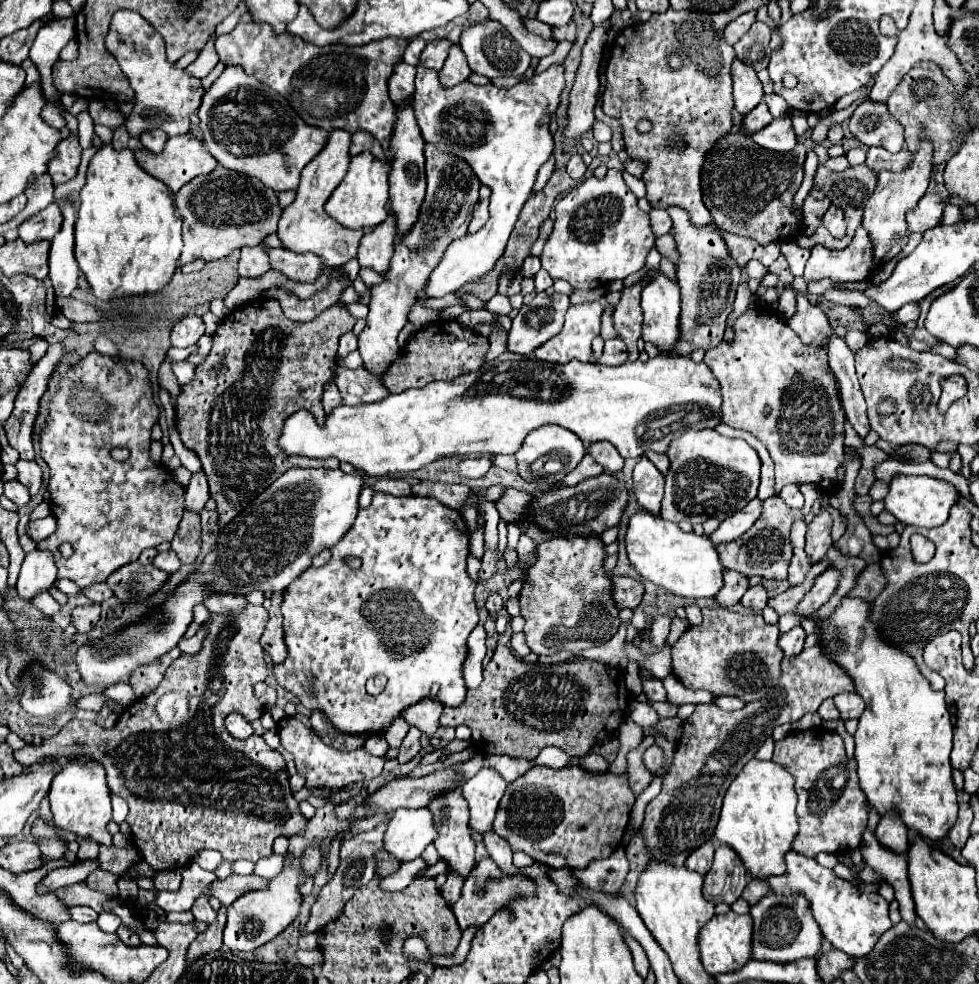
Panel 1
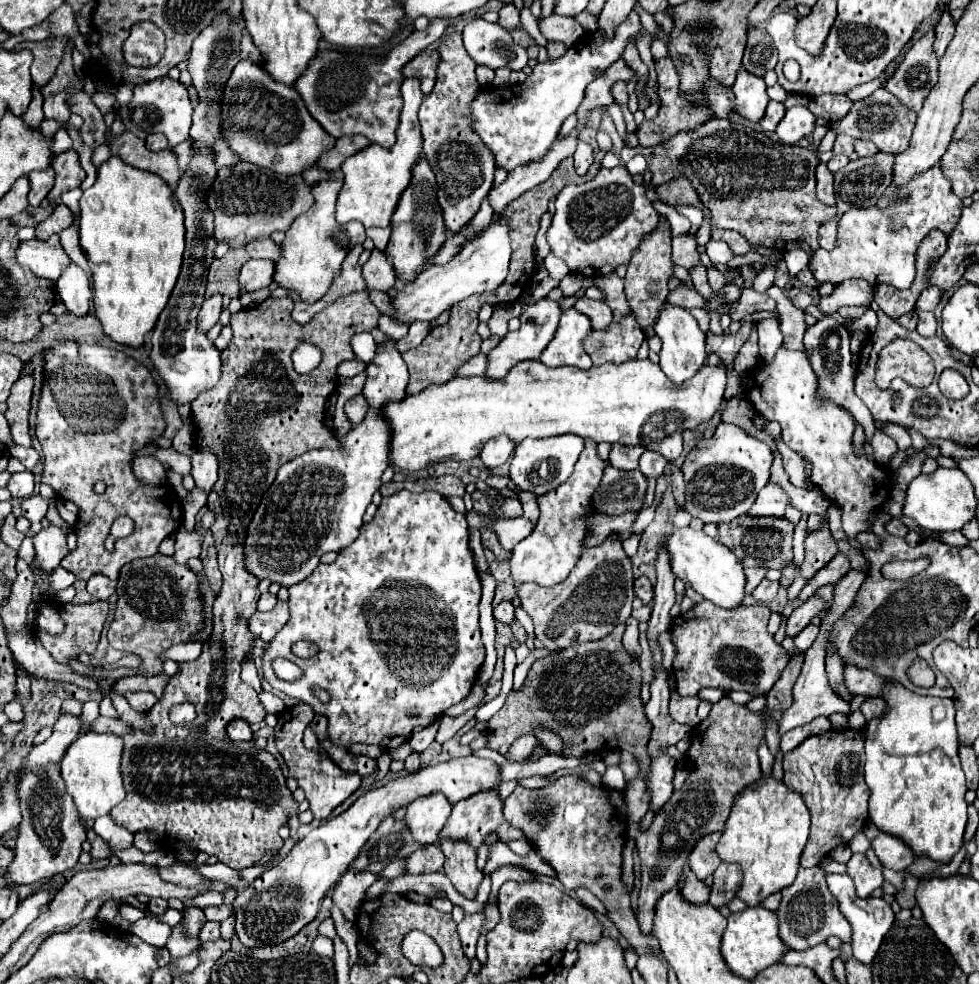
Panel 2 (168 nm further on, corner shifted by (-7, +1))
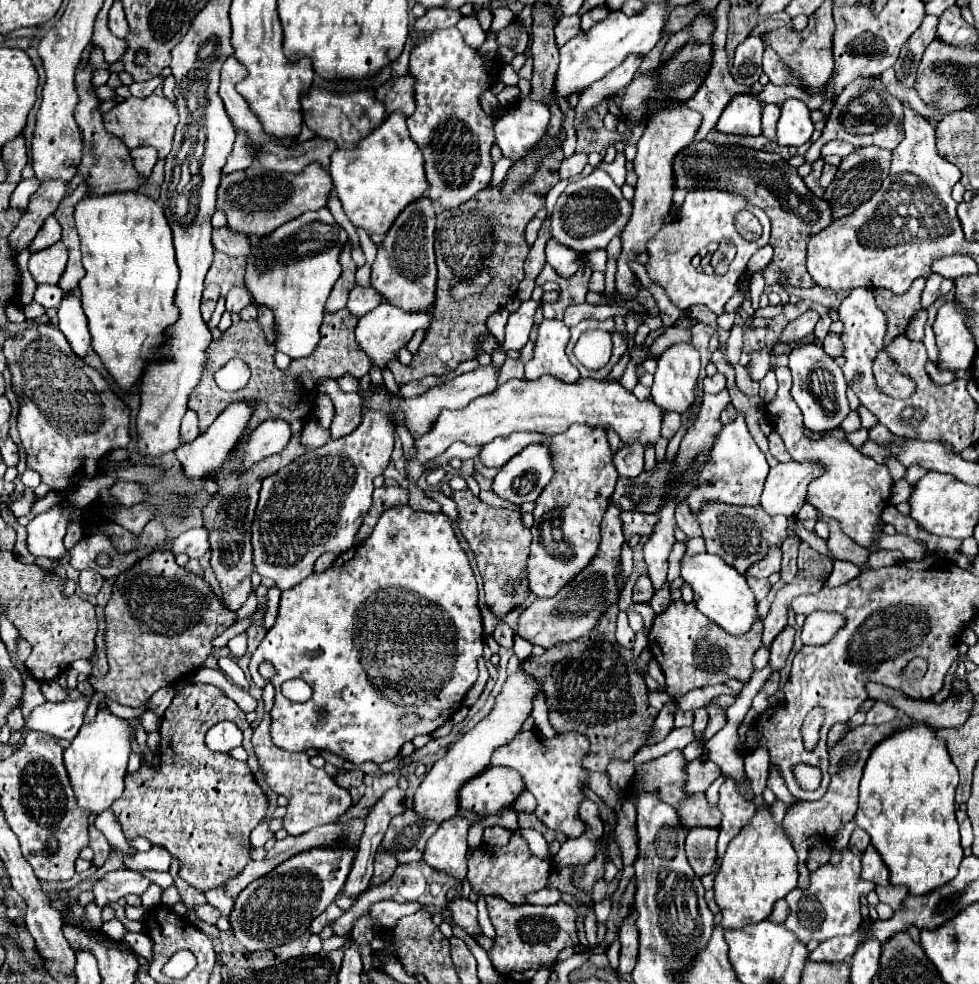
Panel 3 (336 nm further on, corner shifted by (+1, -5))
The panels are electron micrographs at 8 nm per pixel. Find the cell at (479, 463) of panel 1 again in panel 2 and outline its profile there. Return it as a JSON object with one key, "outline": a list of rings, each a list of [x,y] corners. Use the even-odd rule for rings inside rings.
{"outline":[[[497,436],[485,444],[481,450],[481,460],[487,468],[497,468],[507,462],[507,458],[513,454],[515,444],[509,440],[509,436]]]}

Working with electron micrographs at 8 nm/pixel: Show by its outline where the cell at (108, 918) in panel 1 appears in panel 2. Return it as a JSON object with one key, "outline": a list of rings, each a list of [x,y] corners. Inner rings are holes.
{"outline":[[[123,904],[119,908],[119,914],[121,914],[121,918],[125,918],[129,922],[135,922],[135,920],[139,920],[139,918],[145,916],[145,912],[141,908],[135,908],[135,906],[129,906],[129,904]]]}

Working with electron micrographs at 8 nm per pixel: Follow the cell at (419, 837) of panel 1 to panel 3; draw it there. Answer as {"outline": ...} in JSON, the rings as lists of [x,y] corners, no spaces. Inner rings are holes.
{"outline":[[[515,672],[513,676],[507,678],[507,682],[503,684],[501,694],[497,696],[493,712],[489,716],[485,716],[473,730],[463,734],[449,748],[449,752],[441,760],[437,760],[433,764],[433,768],[427,772],[425,780],[421,782],[421,786],[415,792],[415,798],[413,798],[413,812],[419,818],[441,824],[443,820],[447,820],[447,818],[451,818],[453,814],[459,812],[457,790],[469,778],[473,778],[473,774],[479,774],[481,770],[485,770],[489,766],[489,758],[491,758],[495,748],[499,748],[505,742],[513,740],[513,736],[521,730],[525,718],[531,714],[531,700],[533,700],[535,692],[539,692],[537,682],[533,678],[523,676],[521,672]]]}

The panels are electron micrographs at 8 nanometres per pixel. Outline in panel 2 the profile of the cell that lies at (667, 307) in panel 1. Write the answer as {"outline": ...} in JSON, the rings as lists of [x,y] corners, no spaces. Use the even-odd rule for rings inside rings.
{"outline":[[[665,304],[665,308],[661,310],[657,324],[655,324],[655,332],[657,336],[663,340],[663,348],[659,352],[661,356],[661,370],[665,372],[665,376],[673,382],[673,384],[683,384],[685,380],[693,378],[697,374],[697,370],[703,366],[705,358],[707,358],[707,350],[705,350],[705,334],[699,330],[697,320],[681,306],[671,306]]]}

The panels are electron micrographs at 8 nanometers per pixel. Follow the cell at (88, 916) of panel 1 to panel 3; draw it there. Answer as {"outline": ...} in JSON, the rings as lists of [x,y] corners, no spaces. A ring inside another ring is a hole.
{"outline":[[[113,870],[107,872],[93,888],[95,894],[95,904],[105,908],[115,904],[125,894],[143,894],[151,886],[151,880],[147,880],[141,872],[135,870]]]}

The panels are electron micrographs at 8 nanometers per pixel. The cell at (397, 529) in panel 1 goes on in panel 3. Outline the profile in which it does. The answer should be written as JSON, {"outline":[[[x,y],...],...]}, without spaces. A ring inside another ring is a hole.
{"outline":[[[409,504],[405,506],[393,506],[389,510],[385,510],[385,514],[381,514],[379,522],[375,524],[371,536],[349,548],[347,552],[339,554],[337,560],[331,564],[331,568],[327,568],[325,572],[317,574],[309,574],[303,582],[299,582],[297,586],[285,590],[281,594],[281,606],[279,606],[279,616],[275,626],[267,632],[267,636],[263,638],[263,642],[259,644],[259,648],[255,650],[251,662],[249,662],[249,672],[253,682],[259,688],[265,688],[265,680],[259,676],[259,664],[263,660],[273,662],[275,666],[275,676],[271,678],[271,684],[275,686],[275,704],[271,708],[271,738],[273,742],[289,752],[301,752],[307,748],[315,748],[315,750],[329,750],[333,754],[339,754],[345,760],[351,760],[355,764],[371,760],[375,764],[381,764],[385,760],[391,760],[399,754],[401,746],[409,740],[413,740],[413,736],[417,734],[431,734],[435,732],[439,726],[443,726],[453,712],[463,704],[465,694],[469,692],[469,688],[473,686],[473,682],[477,680],[477,658],[483,654],[483,624],[481,624],[481,614],[479,614],[479,606],[477,606],[477,580],[473,576],[473,570],[469,566],[467,554],[459,544],[459,538],[453,532],[451,520],[445,514],[429,514],[429,512],[421,512],[411,508]],[[317,652],[319,656],[311,658],[311,654]],[[291,678],[301,678],[305,680],[311,688],[313,688],[313,696],[311,700],[299,704],[299,702],[289,702],[283,694],[281,694],[281,684],[285,680]],[[325,710],[327,716],[319,716],[319,712]],[[415,712],[421,716],[421,722],[415,726],[401,726],[399,718],[403,714]]]}

